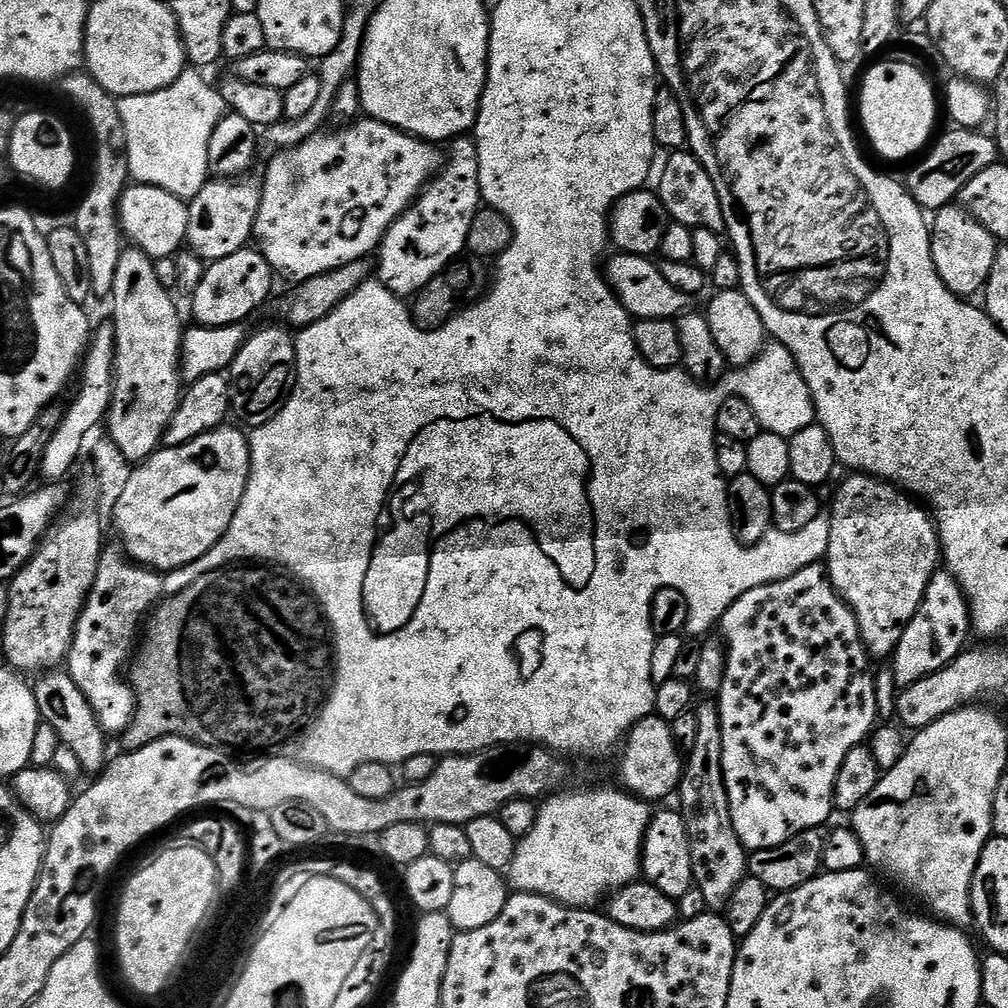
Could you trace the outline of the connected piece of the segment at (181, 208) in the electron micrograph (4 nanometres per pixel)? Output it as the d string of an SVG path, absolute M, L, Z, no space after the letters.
M133 183L120 196L120 231L127 243L140 248L153 260L175 257L188 239L188 204L166 190Z

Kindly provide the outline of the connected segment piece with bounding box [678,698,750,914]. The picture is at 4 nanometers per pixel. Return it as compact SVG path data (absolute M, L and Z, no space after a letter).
M704 698L697 703L698 735L684 761L684 776L678 789L678 811L686 822L686 834L690 838L690 866L692 883L706 897L708 912L720 914L728 907L732 895L748 875L749 849L734 830L734 818L730 818L730 798L726 794L726 782L722 774L722 732L719 703Z

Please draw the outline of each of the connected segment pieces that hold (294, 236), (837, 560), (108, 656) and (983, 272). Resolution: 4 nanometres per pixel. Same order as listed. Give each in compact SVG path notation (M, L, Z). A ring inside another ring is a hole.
M360 118L355 122L345 124L348 125L345 128L338 129L337 132L316 132L313 136L306 137L301 144L296 144L293 148L288 148L285 152L278 153L269 162L264 176L262 175L260 205L258 206L258 214L256 215L252 234L255 247L264 255L266 262L271 266L273 273L277 277L285 276L286 279L292 280L291 282L303 282L315 276L324 276L327 272L338 270L350 262L358 262L359 260L371 257L379 249L386 230L390 230L390 226L394 221L416 201L416 197L423 192L424 185L442 167L442 152L440 156L439 150L436 149L439 147L435 143L420 140L409 132L399 132L394 126L383 124L371 118Z
M863 474L849 477L841 488L835 489L835 500L830 505L832 525L826 571L832 589L848 603L858 618L858 630L869 656L888 658L895 652L906 626L924 601L930 578L941 567L940 535L936 533L936 522L929 509L895 484Z
M120 550L100 553L98 574L76 623L66 671L89 700L97 722L105 733L123 734L136 712L132 685L125 677L124 680L120 677L120 671L123 668L125 671L146 617L163 596L164 577L161 573L129 560Z
M953 202L947 208L935 209L933 216L936 217L931 217L930 220L932 261L942 282L955 296L979 297L994 266L998 247L996 237L990 234L990 230L986 230L986 226L979 224L965 208L961 208L959 203Z

